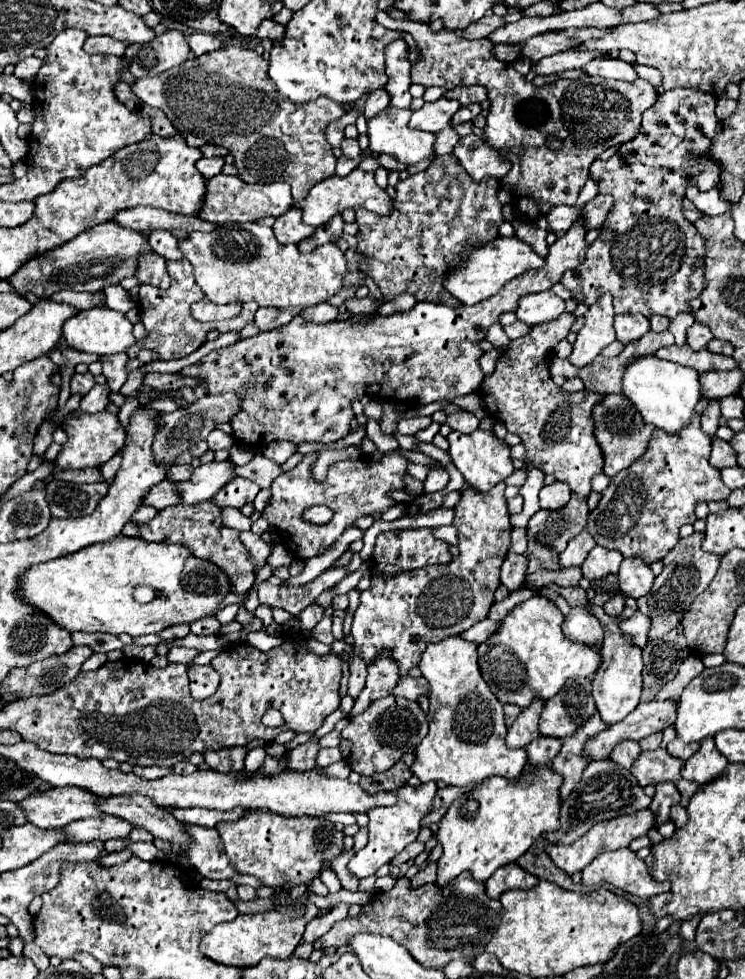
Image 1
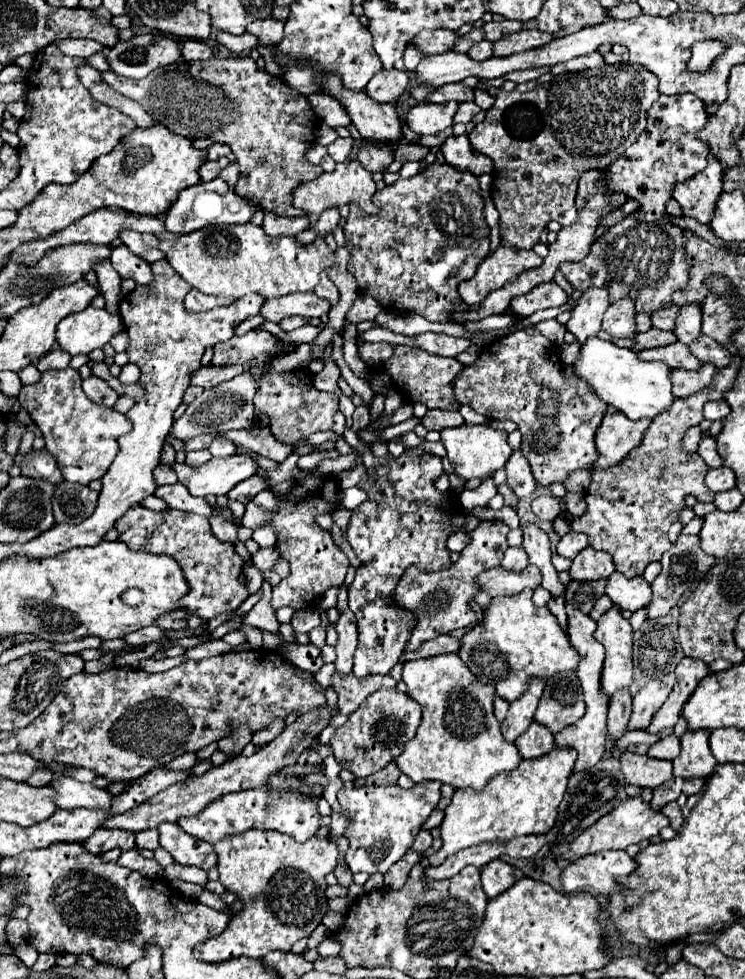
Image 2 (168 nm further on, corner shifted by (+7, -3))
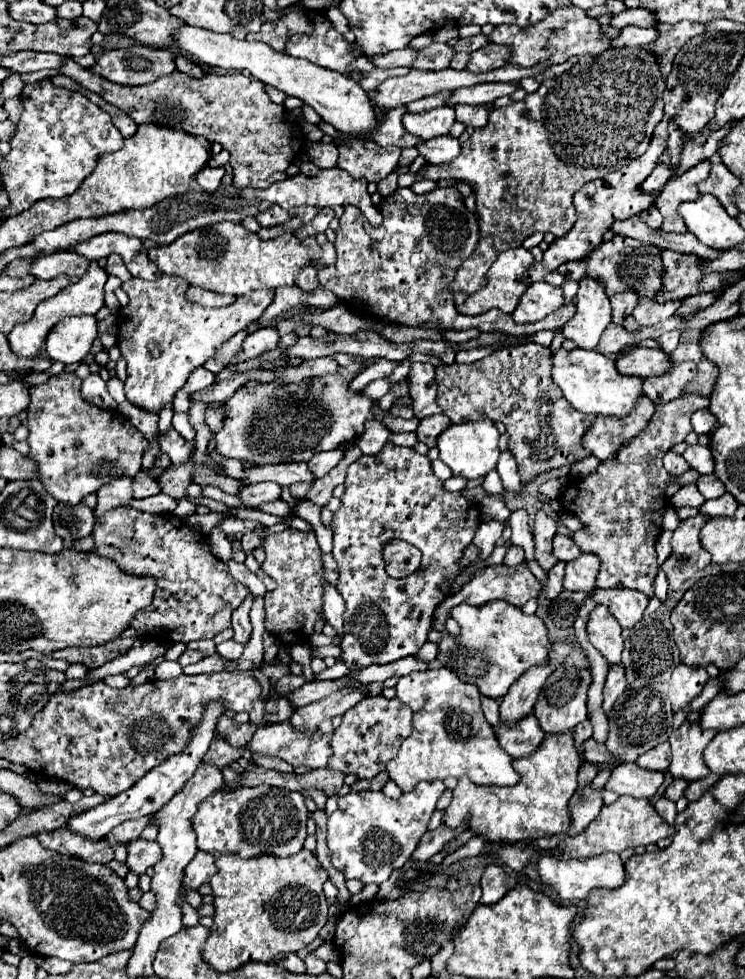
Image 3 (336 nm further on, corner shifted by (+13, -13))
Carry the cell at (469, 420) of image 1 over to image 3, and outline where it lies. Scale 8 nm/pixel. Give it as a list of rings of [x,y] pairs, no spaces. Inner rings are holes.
[[[437,414],[437,416],[427,416],[421,420],[419,428],[417,428],[417,438],[421,442],[425,442],[427,446],[435,446],[437,436],[451,424],[451,420],[445,414]]]

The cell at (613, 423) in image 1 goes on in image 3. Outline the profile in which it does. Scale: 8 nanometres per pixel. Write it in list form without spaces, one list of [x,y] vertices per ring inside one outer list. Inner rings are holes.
[[[645,396],[641,404],[637,402],[629,418],[595,418],[591,430],[585,432],[583,446],[603,462],[617,454],[625,440],[635,438],[649,424],[653,412],[655,404]]]

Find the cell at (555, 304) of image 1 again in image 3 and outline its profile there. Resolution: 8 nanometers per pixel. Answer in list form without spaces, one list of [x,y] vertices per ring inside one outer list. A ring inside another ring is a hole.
[[[535,282],[521,296],[511,318],[519,324],[537,322],[537,320],[545,318],[547,314],[555,312],[563,304],[565,304],[565,298],[563,298],[563,290],[559,286],[551,286],[547,282]]]

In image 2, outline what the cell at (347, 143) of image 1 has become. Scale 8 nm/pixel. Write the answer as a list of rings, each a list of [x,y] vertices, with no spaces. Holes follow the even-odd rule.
[[[337,138],[333,144],[327,146],[329,156],[335,162],[345,162],[349,158],[349,154],[351,154],[351,148],[353,148],[353,138]]]

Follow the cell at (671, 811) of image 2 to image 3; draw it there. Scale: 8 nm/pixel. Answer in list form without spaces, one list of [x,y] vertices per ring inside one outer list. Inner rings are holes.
[[[661,796],[661,798],[655,802],[655,810],[659,812],[659,816],[661,816],[665,822],[669,822],[669,824],[673,824],[673,822],[675,822],[677,810],[675,810],[675,804],[673,804],[669,798]]]

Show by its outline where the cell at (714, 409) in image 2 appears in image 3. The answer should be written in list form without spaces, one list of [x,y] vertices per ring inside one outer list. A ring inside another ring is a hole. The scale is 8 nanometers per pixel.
[[[697,410],[691,416],[691,424],[693,424],[695,434],[709,434],[709,432],[713,432],[713,428],[717,424],[717,418],[709,410]]]

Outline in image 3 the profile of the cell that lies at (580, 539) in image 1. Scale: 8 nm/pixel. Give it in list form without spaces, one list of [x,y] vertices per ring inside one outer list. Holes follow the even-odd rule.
[[[557,534],[553,538],[553,554],[557,556],[557,560],[561,562],[569,562],[569,560],[575,560],[581,550],[579,546],[571,540],[571,536],[563,536],[563,534]]]

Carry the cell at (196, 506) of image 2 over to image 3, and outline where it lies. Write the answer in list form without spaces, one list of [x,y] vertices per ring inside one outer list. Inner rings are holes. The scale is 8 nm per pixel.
[[[229,516],[229,518],[225,518],[223,522],[221,522],[221,530],[225,532],[225,534],[245,534],[245,532],[249,532],[249,530],[255,530],[255,528],[261,528],[263,524],[261,522],[257,522],[257,520],[239,520],[239,518],[233,518],[233,516]]]

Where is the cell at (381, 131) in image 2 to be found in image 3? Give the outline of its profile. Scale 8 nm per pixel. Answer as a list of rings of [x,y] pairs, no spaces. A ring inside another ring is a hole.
[[[183,24],[181,30],[177,30],[175,34],[175,48],[197,64],[217,66],[223,70],[239,70],[239,72],[249,70],[249,74],[261,80],[263,84],[271,84],[277,90],[283,90],[287,96],[303,100],[323,118],[323,122],[331,124],[343,134],[365,134],[377,126],[373,104],[369,102],[365,90],[353,78],[321,68],[305,58],[293,58],[289,54],[281,54],[271,46],[267,46],[265,42],[237,40],[229,34],[215,34],[211,30]]]

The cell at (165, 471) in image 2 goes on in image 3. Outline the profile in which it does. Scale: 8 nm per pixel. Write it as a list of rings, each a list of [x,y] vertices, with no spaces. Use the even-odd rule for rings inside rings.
[[[143,470],[133,478],[133,498],[149,498],[149,496],[155,496],[159,494],[159,486],[157,486],[157,480],[149,478]]]

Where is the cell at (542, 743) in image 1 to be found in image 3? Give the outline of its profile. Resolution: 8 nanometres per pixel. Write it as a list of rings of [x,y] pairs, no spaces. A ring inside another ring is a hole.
[[[529,714],[529,718],[521,718],[517,726],[501,726],[499,722],[493,726],[493,730],[499,744],[507,754],[511,754],[511,758],[521,758],[535,752],[545,738],[545,732],[541,730],[535,714]]]

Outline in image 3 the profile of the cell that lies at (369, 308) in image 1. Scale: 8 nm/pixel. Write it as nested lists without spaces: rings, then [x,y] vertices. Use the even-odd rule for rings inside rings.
[[[313,264],[305,266],[305,270],[301,270],[301,274],[297,274],[297,284],[299,284],[305,292],[317,288],[317,286],[319,286],[319,280],[317,280],[317,268],[315,268]]]

